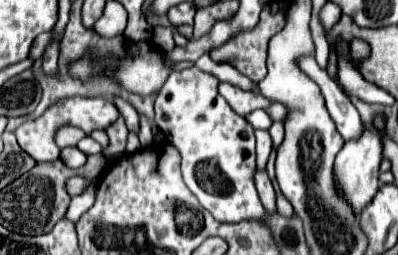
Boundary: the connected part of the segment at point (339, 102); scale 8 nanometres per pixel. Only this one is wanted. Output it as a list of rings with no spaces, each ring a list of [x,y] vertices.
[[[301,57],[299,59],[301,69],[319,85],[327,109],[337,125],[337,131],[341,133],[341,137],[345,141],[353,141],[359,139],[363,133],[363,121],[359,117],[359,111],[353,107],[353,103],[349,101],[349,97],[339,89],[339,85],[327,75],[327,71],[323,67],[317,65],[315,57]]]

